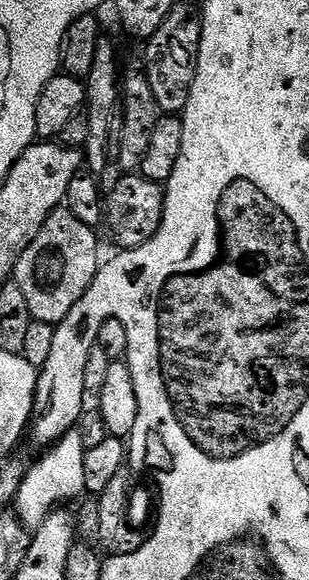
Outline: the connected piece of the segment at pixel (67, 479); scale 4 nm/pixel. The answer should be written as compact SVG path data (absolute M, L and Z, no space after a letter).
M71 431L53 446L45 450L46 453L39 461L35 460L31 464L30 470L26 472L24 483L18 492L16 502L16 512L22 524L27 529L33 531L44 523L47 513L54 512L63 503L70 503L73 497L81 498L86 493L86 484L84 483L84 455L86 449L80 443L80 435L77 431Z

